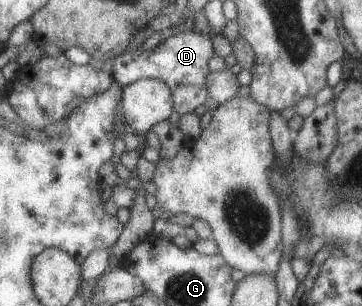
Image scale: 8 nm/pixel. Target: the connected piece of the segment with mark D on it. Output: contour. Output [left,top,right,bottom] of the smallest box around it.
[113,30,214,114]

